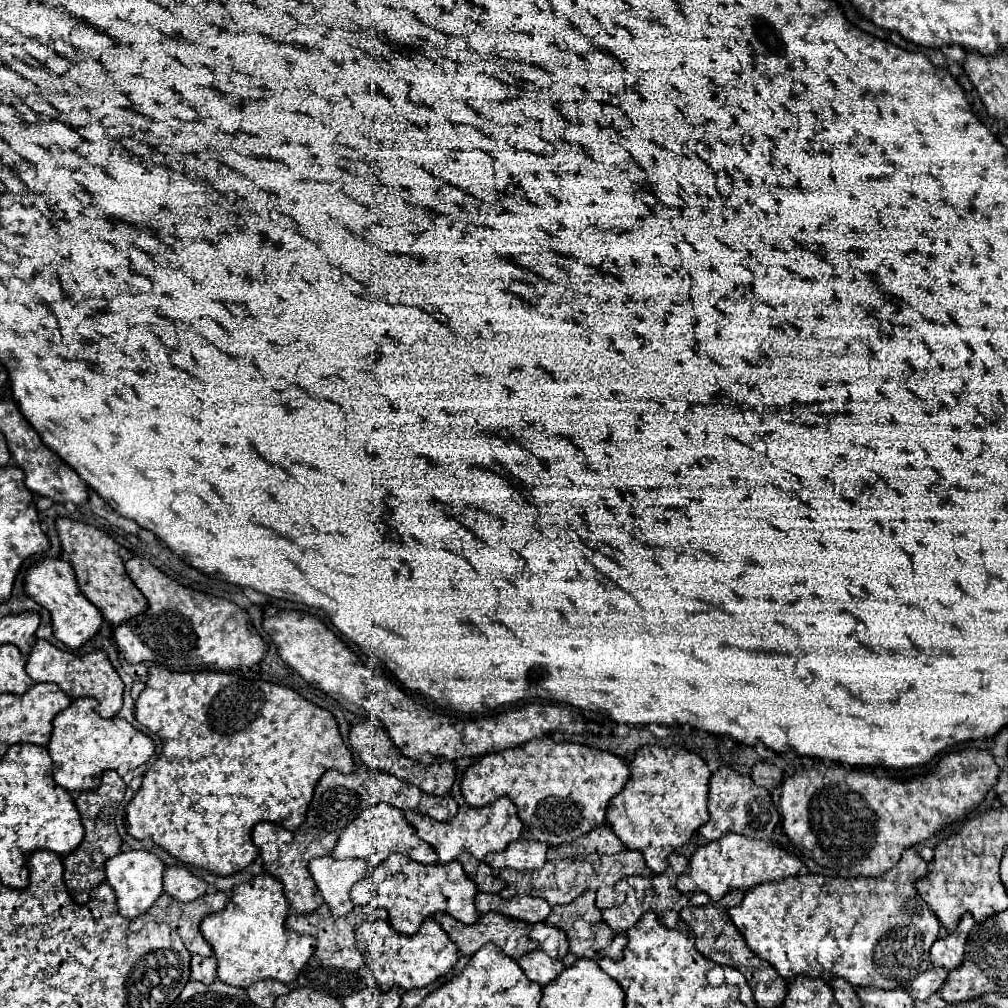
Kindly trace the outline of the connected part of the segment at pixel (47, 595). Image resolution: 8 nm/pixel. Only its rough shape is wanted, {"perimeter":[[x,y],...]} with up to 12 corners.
{"perimeter":[[43,559],[27,595],[51,613],[53,635],[83,647],[101,611],[79,591],[73,567]]}

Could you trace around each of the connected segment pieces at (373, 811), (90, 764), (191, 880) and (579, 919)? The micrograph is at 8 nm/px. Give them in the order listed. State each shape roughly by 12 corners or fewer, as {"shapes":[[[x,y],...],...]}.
{"shapes":[[[367,807],[349,823],[333,859],[363,859],[371,869],[391,853],[421,865],[437,853],[403,811]],[[73,699],[53,719],[53,779],[69,793],[99,789],[119,765],[155,753],[143,731]],[[181,865],[167,867],[163,891],[193,901],[207,883]],[[593,891],[553,907],[561,927],[577,957],[619,961],[625,933],[605,927]]]}

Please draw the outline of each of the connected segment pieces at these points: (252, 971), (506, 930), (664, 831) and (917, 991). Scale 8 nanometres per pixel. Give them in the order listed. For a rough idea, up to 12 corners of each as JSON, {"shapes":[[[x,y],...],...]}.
{"shapes":[[[267,873],[201,921],[217,979],[295,981],[315,939],[285,929]],[[447,913],[433,915],[461,949],[475,955],[495,943],[519,959],[537,951],[531,925],[497,913],[463,925]],[[637,749],[607,823],[659,875],[705,821],[695,753]],[[935,967],[917,975],[909,995],[927,1001],[941,989],[949,971]]]}

